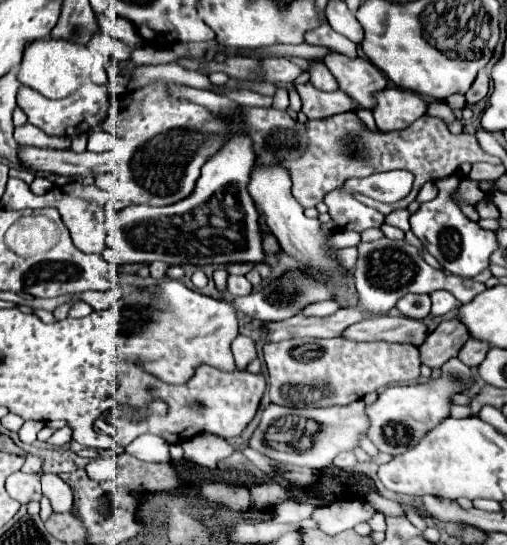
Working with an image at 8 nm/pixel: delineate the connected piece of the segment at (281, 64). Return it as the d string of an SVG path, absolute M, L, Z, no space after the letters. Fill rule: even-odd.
M265 58L261 64L265 82L293 82L303 72L287 58Z

